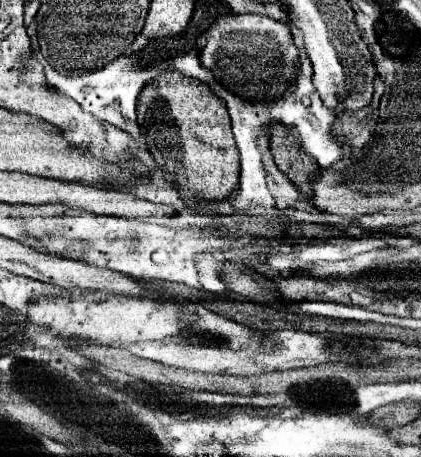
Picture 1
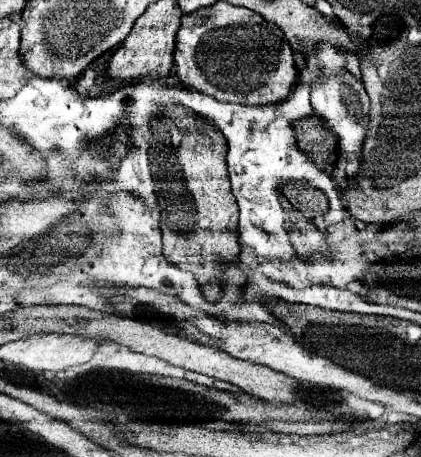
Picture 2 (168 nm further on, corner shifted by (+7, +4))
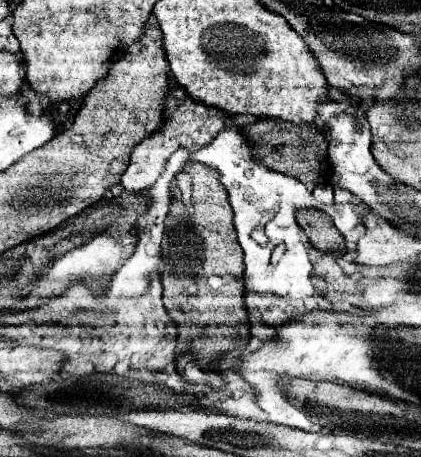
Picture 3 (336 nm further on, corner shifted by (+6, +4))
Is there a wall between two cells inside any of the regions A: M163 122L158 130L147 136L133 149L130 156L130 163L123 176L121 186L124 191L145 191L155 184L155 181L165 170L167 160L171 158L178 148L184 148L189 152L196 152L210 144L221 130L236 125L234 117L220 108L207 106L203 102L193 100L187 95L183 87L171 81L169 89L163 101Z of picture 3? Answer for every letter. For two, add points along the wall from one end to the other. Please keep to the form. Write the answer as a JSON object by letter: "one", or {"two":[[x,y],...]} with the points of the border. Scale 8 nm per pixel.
{"A":"one"}

